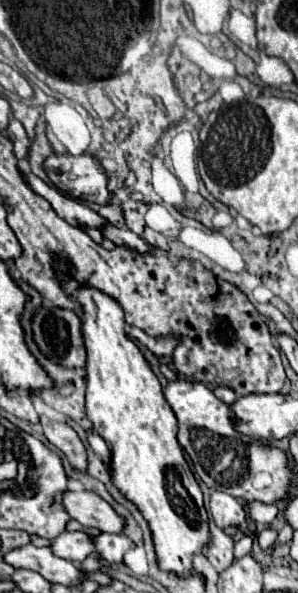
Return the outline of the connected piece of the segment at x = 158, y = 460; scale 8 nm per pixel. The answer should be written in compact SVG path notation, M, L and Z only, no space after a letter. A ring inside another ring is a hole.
M58 257L56 265L66 293L70 293L84 309L80 319L88 351L86 413L98 435L112 451L112 481L148 521L158 567L162 571L176 573L178 577L188 577L194 571L194 555L204 553L204 549L212 543L212 535L200 485L176 439L176 415L166 403L162 385L144 355L136 343L128 339L122 307L108 295L90 287L80 287L80 283L64 275L68 267L64 259Z

